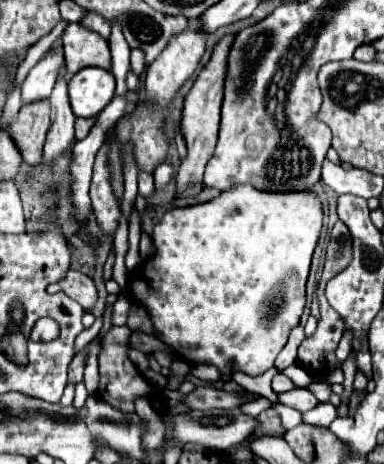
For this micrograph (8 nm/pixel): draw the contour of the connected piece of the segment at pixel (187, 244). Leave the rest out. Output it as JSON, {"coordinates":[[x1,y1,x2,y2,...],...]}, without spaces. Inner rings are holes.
{"coordinates":[[249,183,235,185,231,191,207,203,171,209,153,227,153,259,143,261,129,277,131,299,147,307,157,337,173,349,177,359,215,365,223,375,235,371,253,377,261,375,273,367,291,329,301,321,305,283,321,227,323,203,317,193,273,193,261,191],[287,237,293,237,293,245]]}

